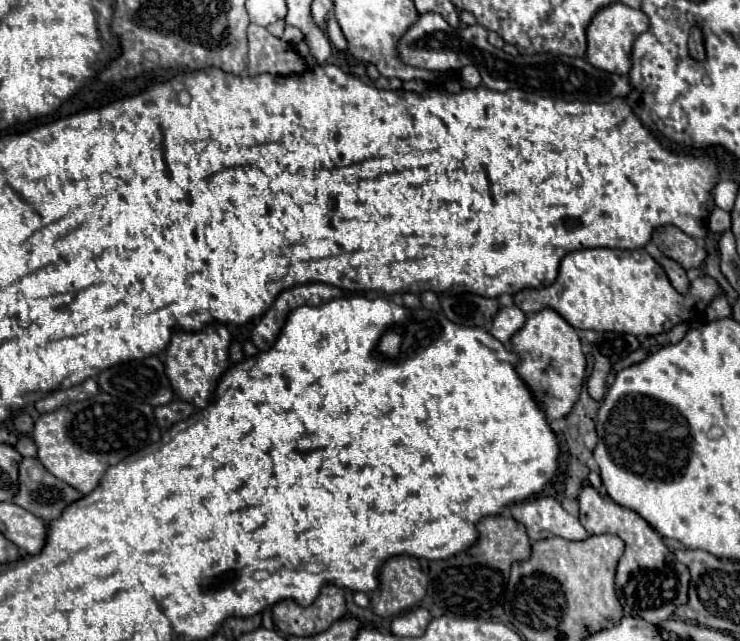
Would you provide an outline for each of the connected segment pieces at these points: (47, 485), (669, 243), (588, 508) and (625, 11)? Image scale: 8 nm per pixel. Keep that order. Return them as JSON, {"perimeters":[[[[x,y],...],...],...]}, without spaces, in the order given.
{"perimeters":[[[[22,458],[18,466],[18,492],[12,498],[14,504],[48,522],[58,518],[60,512],[78,498],[82,498],[82,494],[52,476],[38,458]]],[[[676,226],[656,228],[652,234],[652,240],[662,254],[676,260],[686,270],[698,268],[706,258],[706,250],[692,236],[684,234]]],[[[584,486],[580,496],[580,522],[590,534],[618,534],[626,550],[618,562],[616,570],[616,594],[626,614],[644,618],[652,624],[660,624],[662,620],[670,618],[670,614],[676,610],[676,606],[684,604],[688,598],[688,582],[690,574],[688,568],[672,556],[672,552],[666,548],[662,538],[654,532],[654,528],[644,522],[636,512],[618,506],[612,500],[604,500],[592,486]]],[[[612,2],[596,12],[592,18],[586,38],[588,38],[588,62],[596,66],[598,70],[608,70],[616,74],[628,74],[630,70],[630,48],[636,36],[640,36],[644,30],[648,30],[648,16],[642,10],[634,10],[622,2]]]]}

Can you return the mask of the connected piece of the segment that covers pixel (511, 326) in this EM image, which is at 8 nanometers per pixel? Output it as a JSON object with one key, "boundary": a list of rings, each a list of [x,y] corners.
{"boundary":[[[510,306],[510,308],[500,308],[500,312],[494,316],[492,326],[490,326],[490,334],[500,340],[502,344],[510,342],[510,336],[524,324],[526,316],[520,308]]]}

